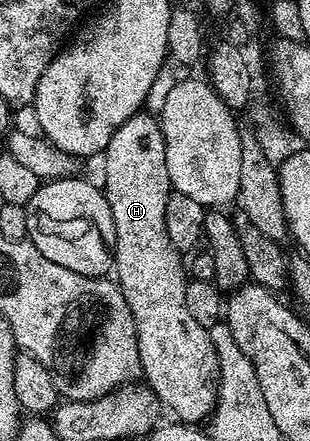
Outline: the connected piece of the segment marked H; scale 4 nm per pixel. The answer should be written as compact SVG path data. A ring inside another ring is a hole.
M148 113L129 117L129 121L125 121L125 125L121 125L117 133L113 133L107 150L102 152L102 159L101 190L107 196L107 204L113 213L115 230L113 275L129 305L129 313L133 313L137 329L137 349L141 353L143 366L142 378L159 398L160 404L175 414L172 416L176 420L188 425L202 424L214 411L218 397L218 357L210 330L197 325L193 313L189 313L189 276L183 272L184 256L173 245L173 241L169 241L169 233L165 233L165 205L169 202L173 188L169 181L169 165L165 165L165 137L158 118Z

